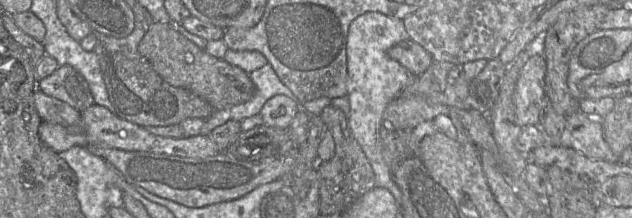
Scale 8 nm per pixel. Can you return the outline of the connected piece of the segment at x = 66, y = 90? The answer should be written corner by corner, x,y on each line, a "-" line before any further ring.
70,65
59,66
37,86
44,94
69,104
80,113
94,104
87,81

